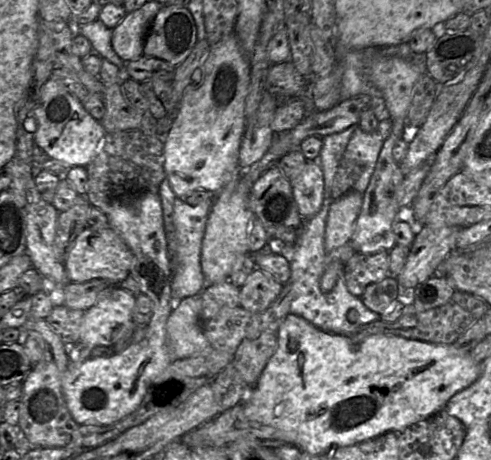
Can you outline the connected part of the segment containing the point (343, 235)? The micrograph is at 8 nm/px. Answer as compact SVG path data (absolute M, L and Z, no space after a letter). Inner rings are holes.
M349 191L331 202L324 237L327 252L349 246L362 203L363 195L357 191Z

